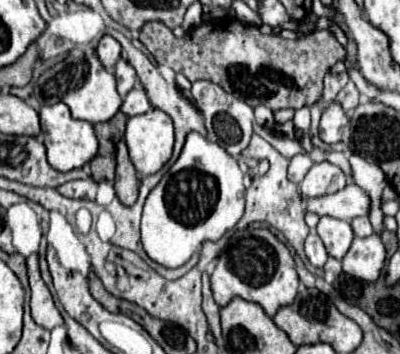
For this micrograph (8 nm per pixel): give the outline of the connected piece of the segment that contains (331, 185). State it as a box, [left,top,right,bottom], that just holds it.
[300,162,346,198]

